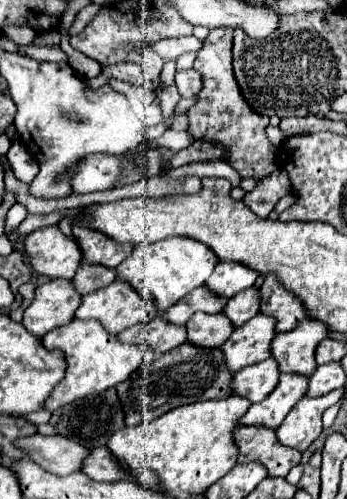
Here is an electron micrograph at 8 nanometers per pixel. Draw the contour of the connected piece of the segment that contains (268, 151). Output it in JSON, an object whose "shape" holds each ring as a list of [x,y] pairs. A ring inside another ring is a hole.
{"shape":[[[214,28],[204,39],[204,47],[198,51],[198,57],[194,61],[194,69],[202,75],[202,89],[196,95],[196,105],[188,109],[188,133],[194,139],[202,141],[218,141],[228,151],[228,163],[242,175],[242,177],[254,177],[264,179],[272,171],[276,171],[278,165],[278,149],[268,141],[266,127],[268,119],[250,111],[248,103],[242,99],[242,93],[238,91],[238,85],[234,83],[232,66],[232,28]]]}

